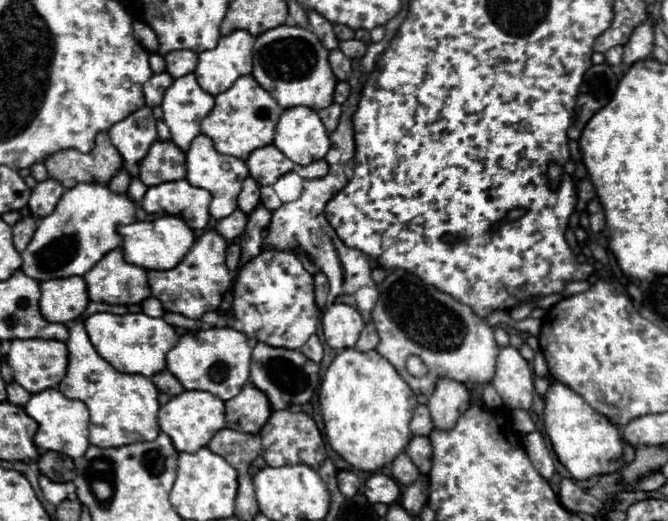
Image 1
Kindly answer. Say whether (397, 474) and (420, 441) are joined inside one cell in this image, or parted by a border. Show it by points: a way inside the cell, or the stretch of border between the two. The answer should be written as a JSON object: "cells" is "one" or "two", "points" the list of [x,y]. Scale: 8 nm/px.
{"cells":"two","points":[[405,453],[410,457],[410,460],[412,460],[414,466],[416,466],[416,468],[418,468],[418,470],[421,472],[421,475]]}

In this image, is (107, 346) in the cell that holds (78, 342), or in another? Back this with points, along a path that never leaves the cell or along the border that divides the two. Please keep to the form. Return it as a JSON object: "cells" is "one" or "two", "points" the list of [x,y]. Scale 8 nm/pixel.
{"cells":"two","points":[[85,319],[84,324],[94,348],[118,372],[142,374],[142,376],[152,379]]}

